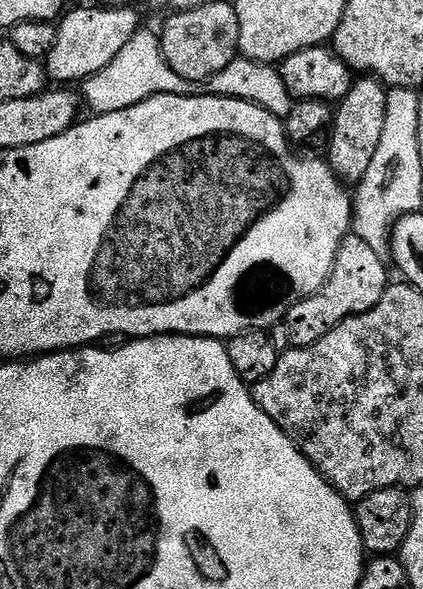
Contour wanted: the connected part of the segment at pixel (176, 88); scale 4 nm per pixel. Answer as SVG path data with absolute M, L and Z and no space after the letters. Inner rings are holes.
M147 30L136 32L134 38L130 38L130 42L122 46L122 50L118 50L110 66L102 66L98 74L89 76L83 81L82 88L85 102L93 108L91 111L97 116L126 110L155 96L225 96L257 104L262 106L262 110L270 110L270 114L281 118L290 114L294 103L292 95L286 90L286 82L282 82L279 67L257 60L237 58L230 62L230 66L226 66L226 70L218 70L214 78L203 82L190 82L170 70L162 54L159 35L155 31Z

